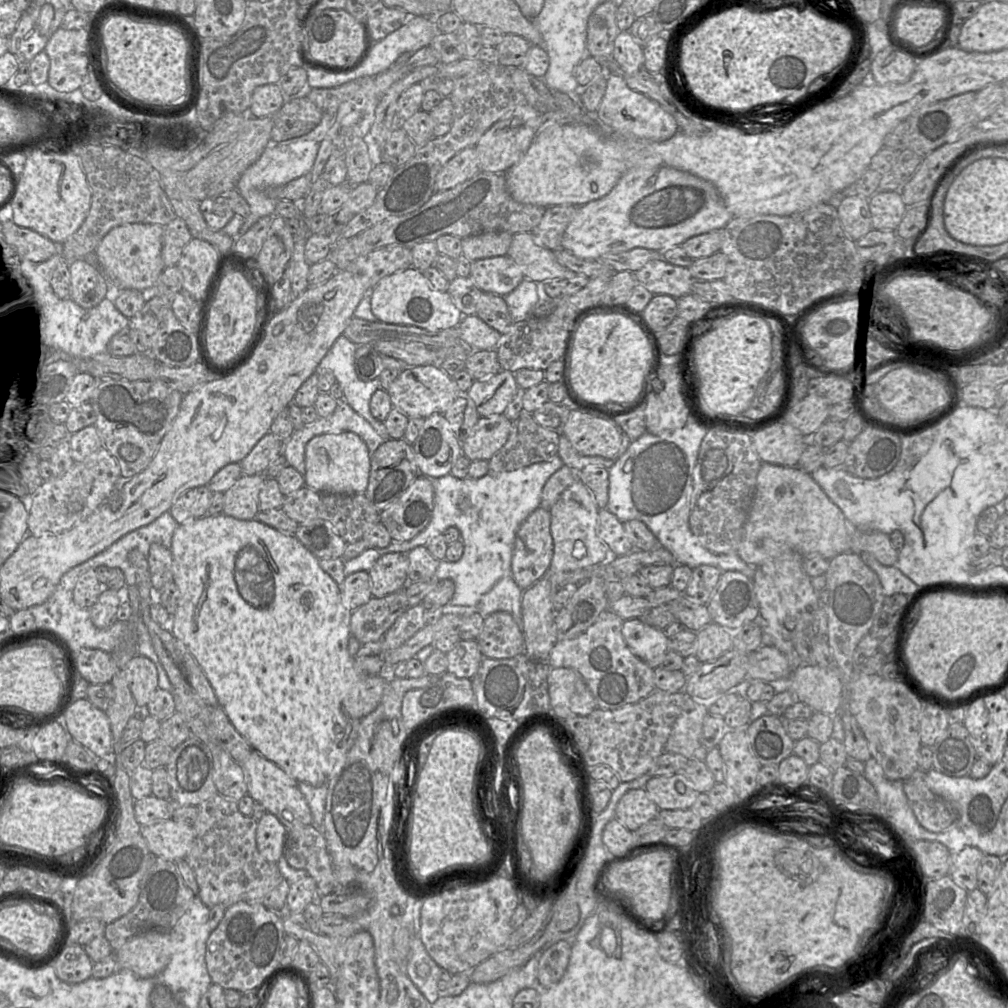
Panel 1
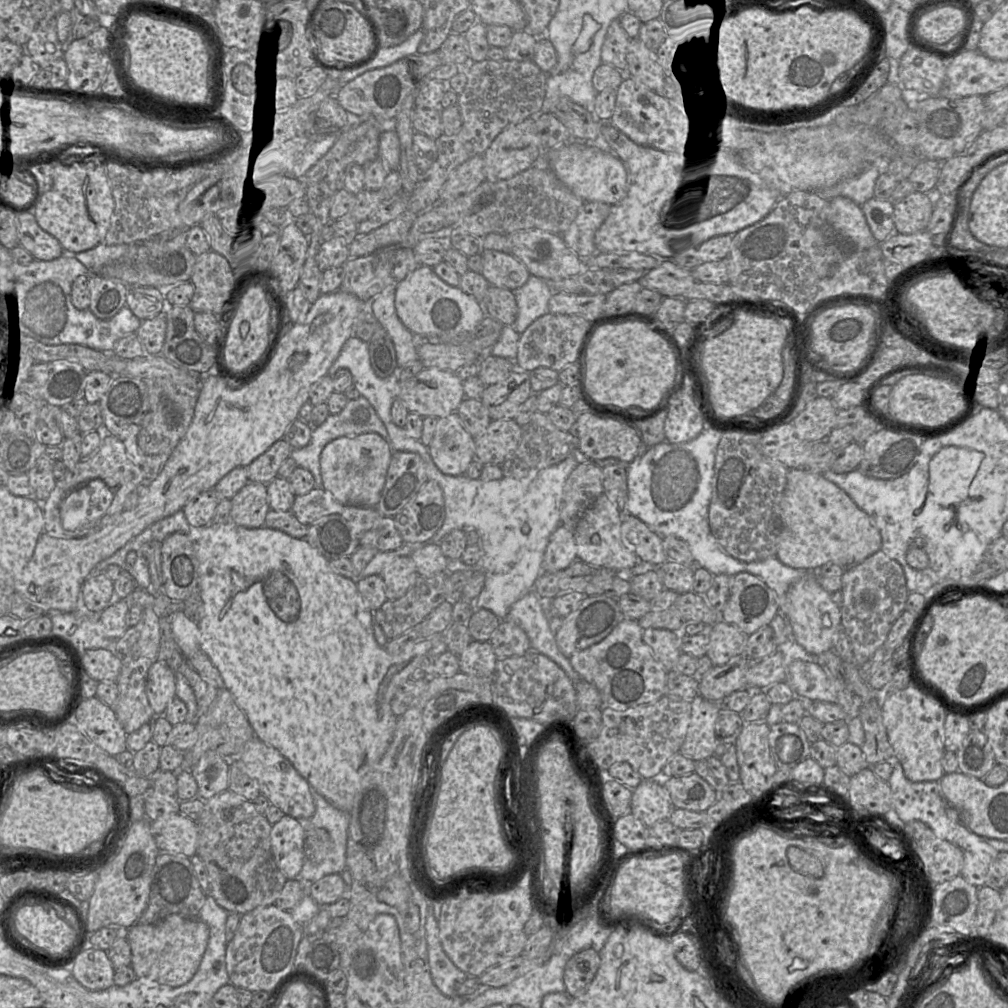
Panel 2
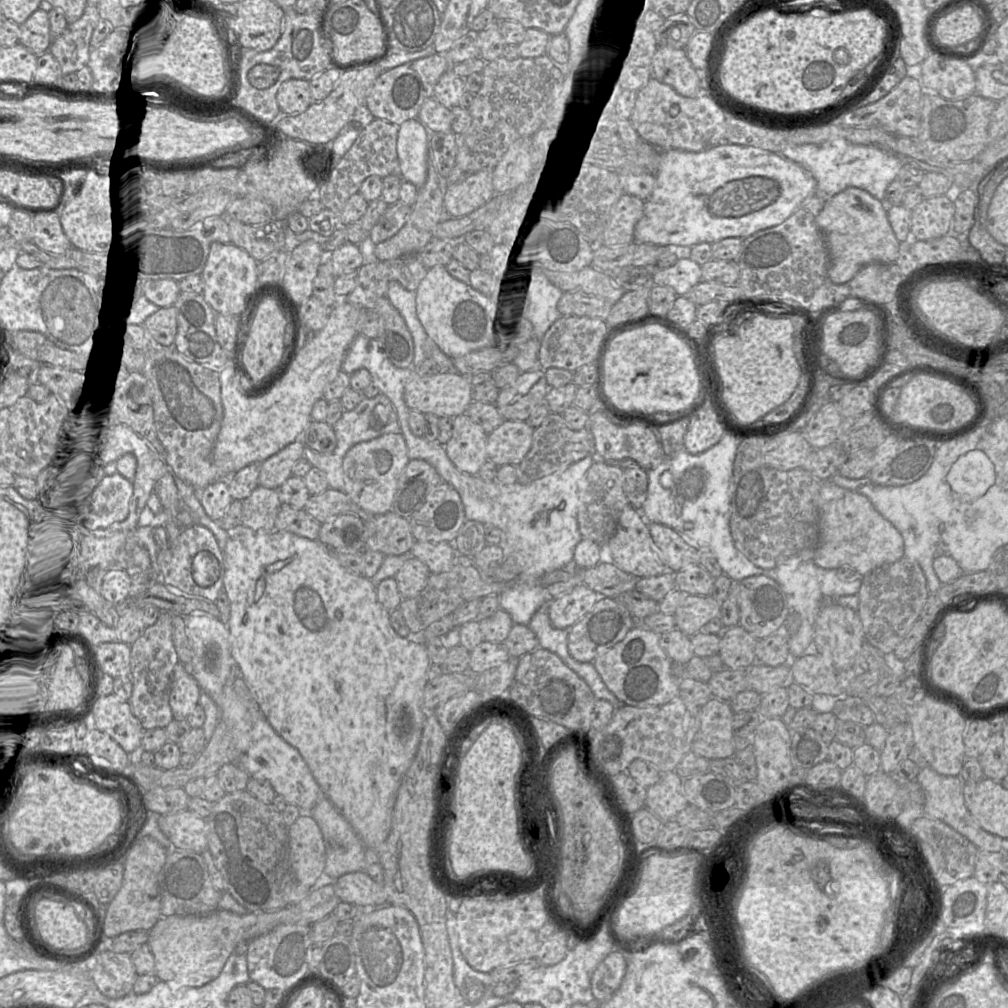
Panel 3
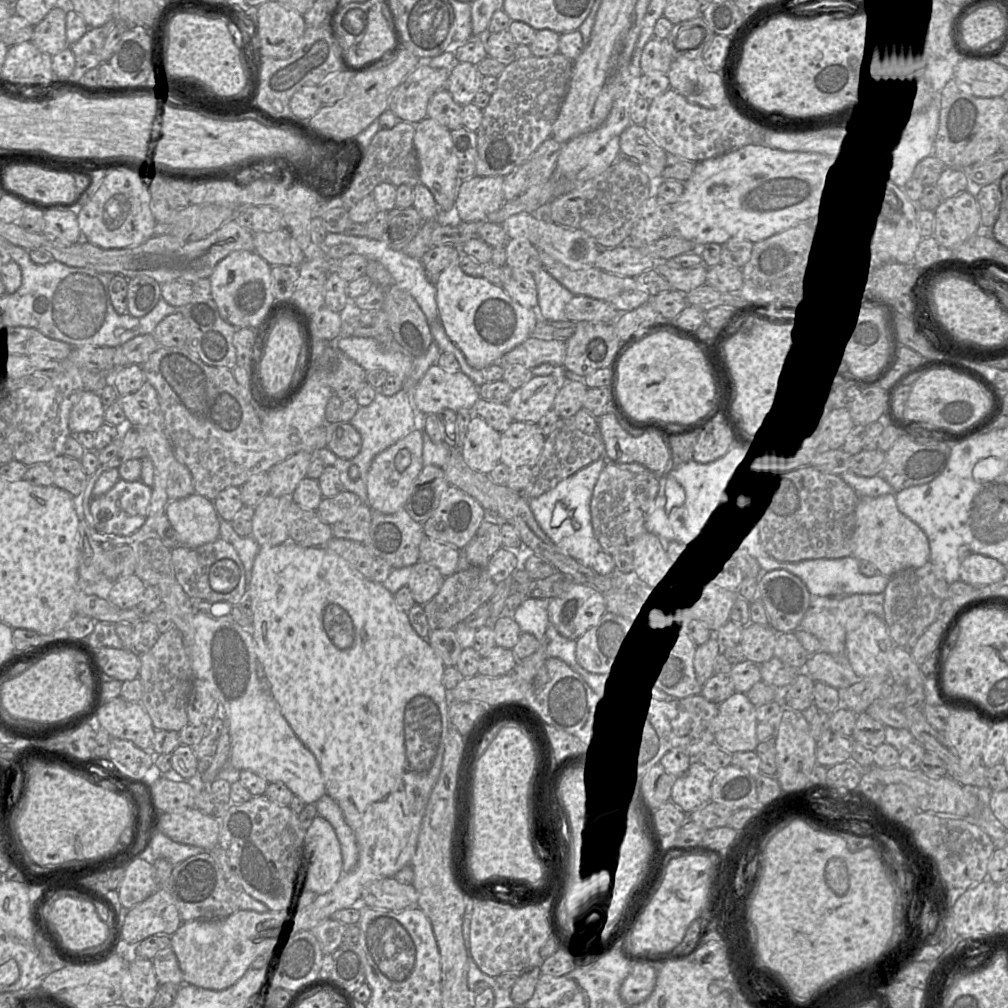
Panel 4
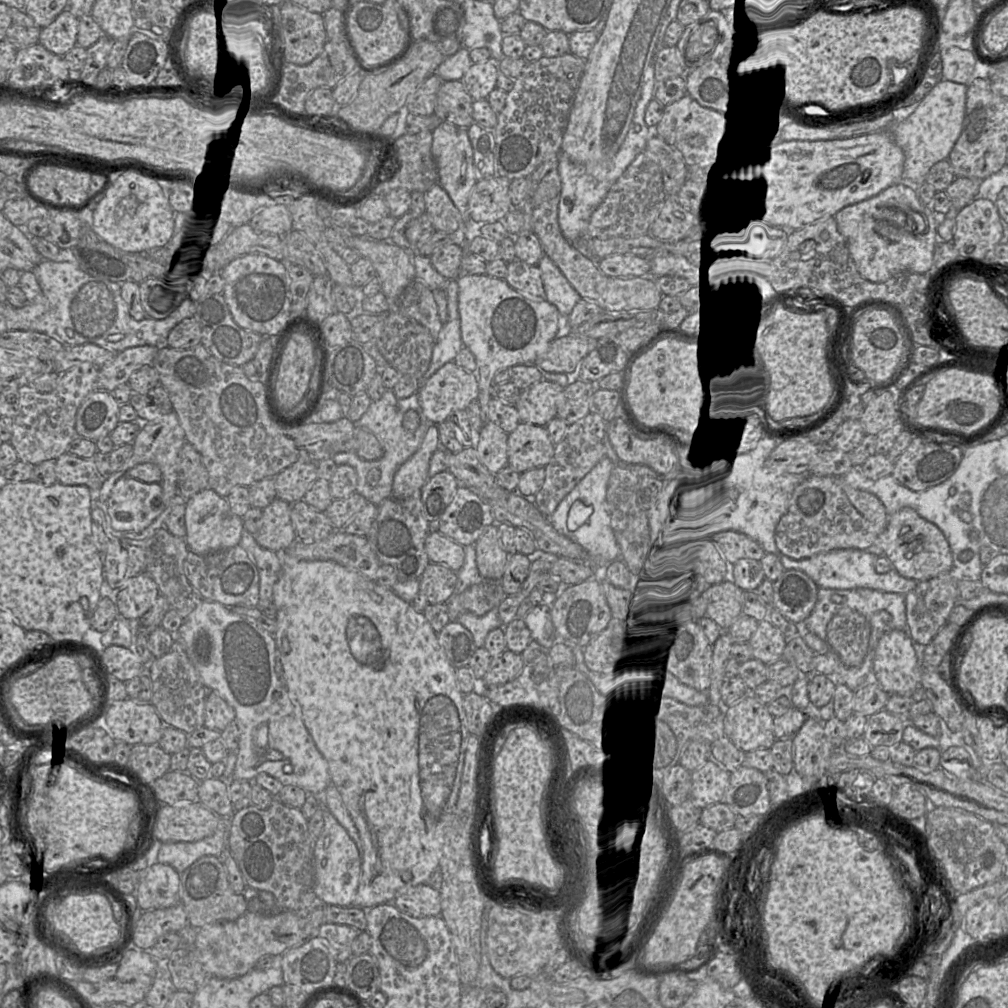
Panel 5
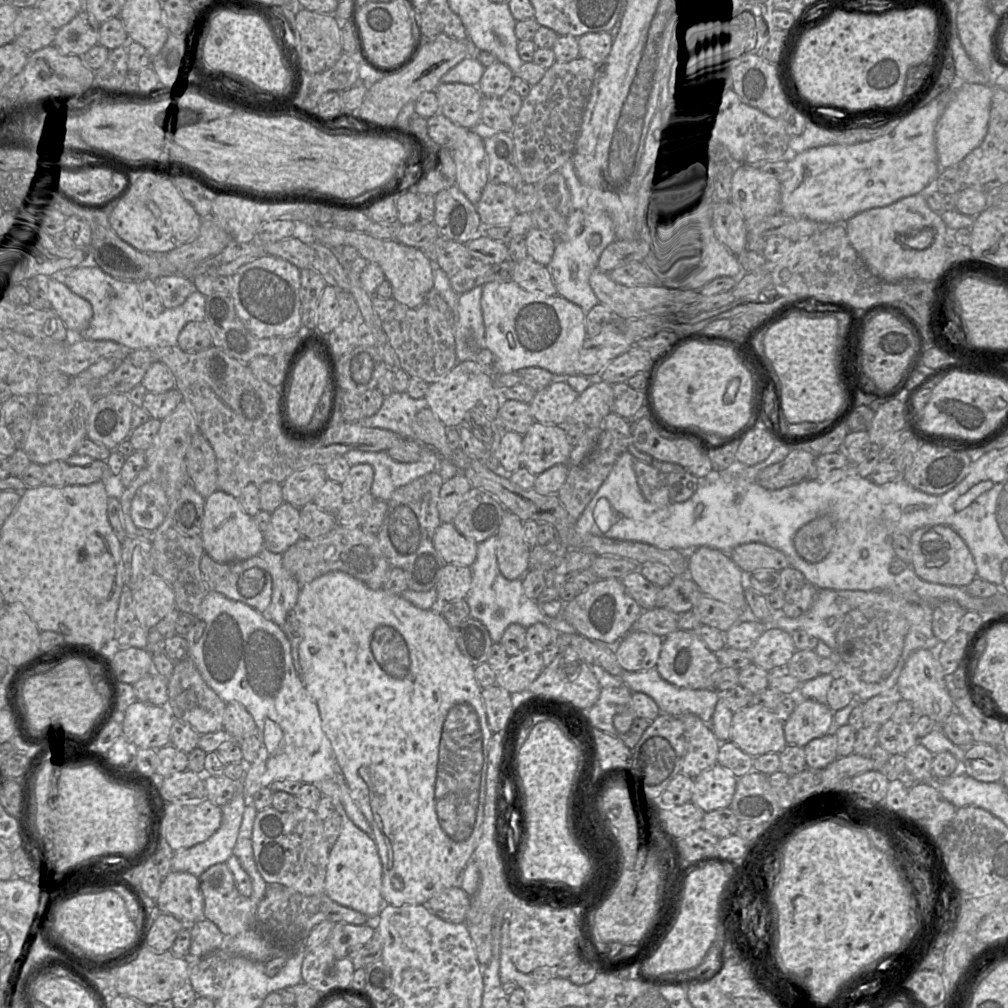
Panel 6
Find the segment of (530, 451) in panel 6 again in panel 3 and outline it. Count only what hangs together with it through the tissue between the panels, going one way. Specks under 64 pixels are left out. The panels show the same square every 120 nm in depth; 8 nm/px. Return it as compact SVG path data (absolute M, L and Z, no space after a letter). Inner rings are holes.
M504 420L487 436L487 460L497 466L519 464L531 448L534 429L526 421Z

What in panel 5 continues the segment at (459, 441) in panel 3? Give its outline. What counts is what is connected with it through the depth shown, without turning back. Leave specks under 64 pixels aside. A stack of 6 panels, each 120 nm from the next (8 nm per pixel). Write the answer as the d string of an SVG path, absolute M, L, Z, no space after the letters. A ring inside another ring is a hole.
M485 422L475 447L480 462L494 475L508 465L508 434L495 423Z

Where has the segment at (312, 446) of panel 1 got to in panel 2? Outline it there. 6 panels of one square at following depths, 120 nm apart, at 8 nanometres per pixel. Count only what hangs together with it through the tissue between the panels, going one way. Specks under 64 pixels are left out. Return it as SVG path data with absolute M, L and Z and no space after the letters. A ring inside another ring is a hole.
M376 433L332 440L325 445L320 455L322 488L343 504L375 508L385 485L393 452L390 443Z

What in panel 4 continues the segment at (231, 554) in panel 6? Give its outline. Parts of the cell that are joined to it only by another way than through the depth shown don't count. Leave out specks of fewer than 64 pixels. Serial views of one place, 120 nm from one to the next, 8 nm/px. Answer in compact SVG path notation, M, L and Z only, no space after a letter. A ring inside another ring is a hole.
M199 494L171 501L166 506L165 515L181 545L199 547L220 538L221 519L214 503Z

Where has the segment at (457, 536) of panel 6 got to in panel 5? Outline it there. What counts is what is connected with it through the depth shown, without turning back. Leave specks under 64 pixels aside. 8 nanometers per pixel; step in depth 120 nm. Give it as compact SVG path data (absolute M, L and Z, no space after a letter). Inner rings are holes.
M437 530L431 531L427 536L425 550L431 563L444 565L453 571L458 571L464 563L464 546Z

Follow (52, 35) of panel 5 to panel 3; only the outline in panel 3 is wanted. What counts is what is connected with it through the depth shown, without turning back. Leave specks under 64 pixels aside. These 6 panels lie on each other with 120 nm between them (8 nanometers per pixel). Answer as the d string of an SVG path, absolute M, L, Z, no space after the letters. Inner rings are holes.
M43 5L20 25L21 37L19 43L38 56L47 52L53 41L48 9Z

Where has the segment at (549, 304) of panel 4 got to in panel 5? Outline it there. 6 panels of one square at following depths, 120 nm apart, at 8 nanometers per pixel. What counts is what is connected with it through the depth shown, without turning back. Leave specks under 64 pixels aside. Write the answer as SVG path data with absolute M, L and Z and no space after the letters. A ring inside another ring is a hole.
M548 256L542 257L538 267L546 294L545 300L556 306L563 319L567 318L581 296Z

